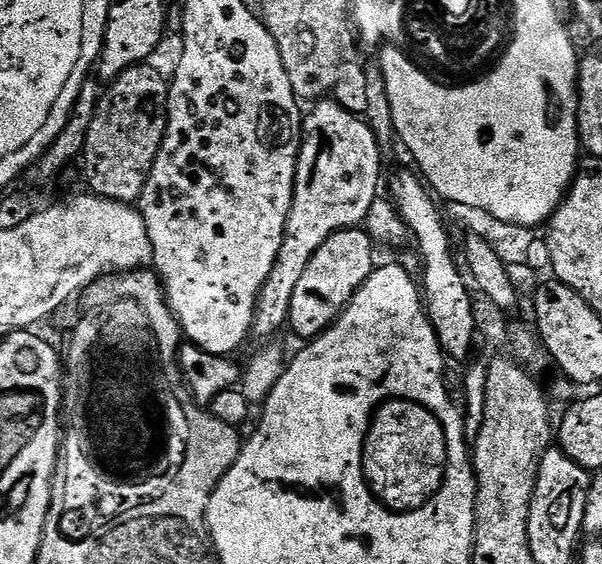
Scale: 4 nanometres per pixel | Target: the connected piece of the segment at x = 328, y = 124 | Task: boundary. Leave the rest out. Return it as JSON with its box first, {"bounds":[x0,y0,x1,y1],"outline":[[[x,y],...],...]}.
{"bounds":[252,100,382,340],"outline":[[[320,100],[311,108],[312,111],[305,113],[302,118],[302,133],[300,136],[300,155],[296,161],[296,183],[292,193],[292,207],[286,220],[282,248],[278,252],[278,260],[262,288],[260,298],[256,302],[256,321],[252,324],[252,334],[260,337],[260,340],[275,339],[280,329],[289,325],[288,313],[290,312],[291,301],[294,297],[294,290],[302,272],[311,257],[318,252],[318,248],[331,234],[339,230],[346,230],[352,227],[359,227],[364,217],[370,212],[370,204],[381,193],[380,190],[380,153],[382,147],[377,141],[374,132],[365,122],[365,119],[358,113],[351,114],[344,106],[336,102]]]}

